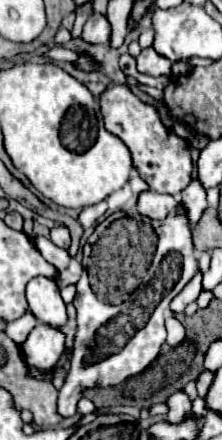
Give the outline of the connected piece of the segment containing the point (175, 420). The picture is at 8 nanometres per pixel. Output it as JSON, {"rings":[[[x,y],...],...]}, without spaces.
{"rings":[[[175,392],[167,404],[169,404],[169,422],[171,424],[179,424],[185,418],[197,418],[197,414],[193,414],[193,410],[191,410],[191,402],[185,392]]]}

